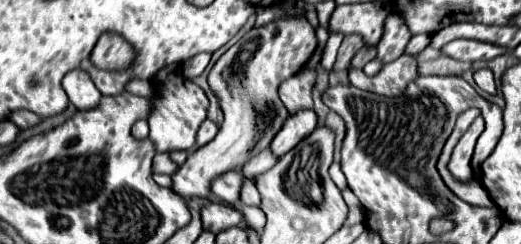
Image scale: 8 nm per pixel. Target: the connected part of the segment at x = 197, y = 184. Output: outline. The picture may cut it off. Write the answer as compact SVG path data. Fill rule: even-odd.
M295 16L265 24L255 32L245 34L231 46L209 72L209 88L217 96L225 120L219 134L189 154L187 162L173 174L171 190L183 200L211 198L211 182L229 170L241 170L249 158L269 150L271 140L289 118L277 88L283 80L299 74L311 60L317 50L315 30L305 18Z

